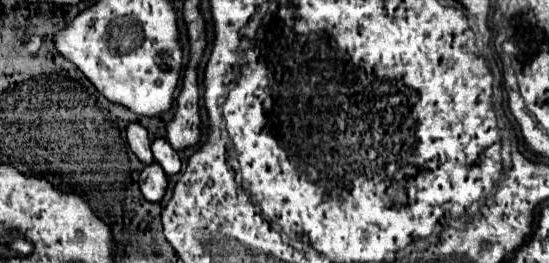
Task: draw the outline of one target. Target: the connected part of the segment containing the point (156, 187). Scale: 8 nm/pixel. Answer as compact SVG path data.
M158 162L146 164L140 174L140 190L142 190L144 198L150 202L162 200L166 186L168 186L168 180L166 180L162 166Z

